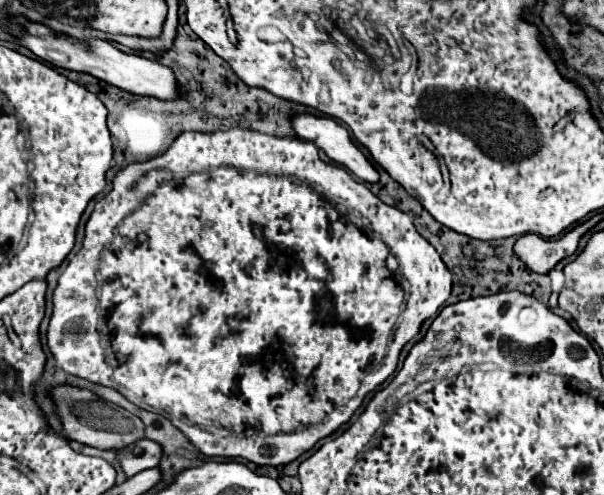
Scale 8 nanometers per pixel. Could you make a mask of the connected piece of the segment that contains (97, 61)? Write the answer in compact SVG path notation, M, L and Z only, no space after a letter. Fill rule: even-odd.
M21 20L21 24L25 26L25 32L17 34L21 44L25 48L29 48L35 56L39 56L41 60L45 60L53 66L87 72L87 74L91 74L111 86L117 86L129 94L135 94L135 96L149 96L149 98L157 98L157 100L177 100L179 98L179 86L177 86L177 78L175 78L173 70L159 64L157 60L147 60L137 54L123 54L113 44L103 42L103 40L91 40L91 44L87 48L77 46L77 44L71 44L69 40L65 40L63 36L55 34L47 26L29 24L23 20Z

